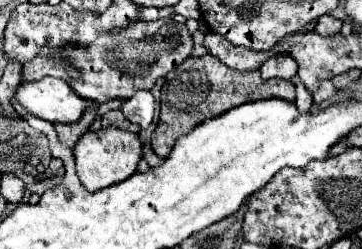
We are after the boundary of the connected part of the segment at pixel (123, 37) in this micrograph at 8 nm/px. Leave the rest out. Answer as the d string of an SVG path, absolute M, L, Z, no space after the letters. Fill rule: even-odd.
M158 19L150 23L132 23L120 31L106 31L92 43L64 43L60 47L60 57L50 57L48 49L38 51L32 61L22 65L22 83L32 83L42 77L58 77L70 83L80 95L96 101L106 103L112 99L130 99L136 91L150 91L158 77L164 77L172 69L176 69L192 51L192 35L188 33L186 25L176 23L174 19ZM64 61L82 73L80 79L68 77L64 71Z

